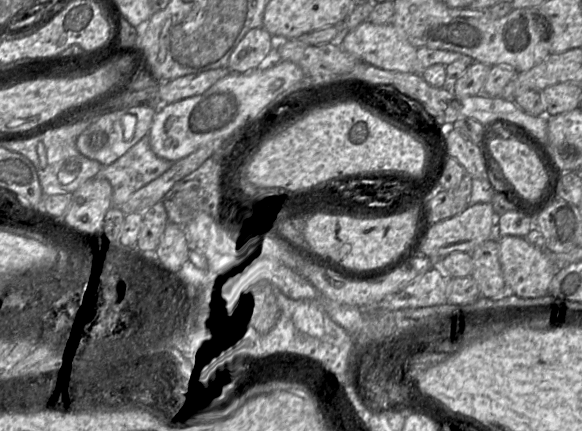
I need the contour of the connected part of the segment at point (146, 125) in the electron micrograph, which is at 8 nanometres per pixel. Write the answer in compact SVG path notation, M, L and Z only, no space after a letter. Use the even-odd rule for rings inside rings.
M137 106L102 115L76 141L78 151L85 157L108 166L123 156L148 134L158 108Z

